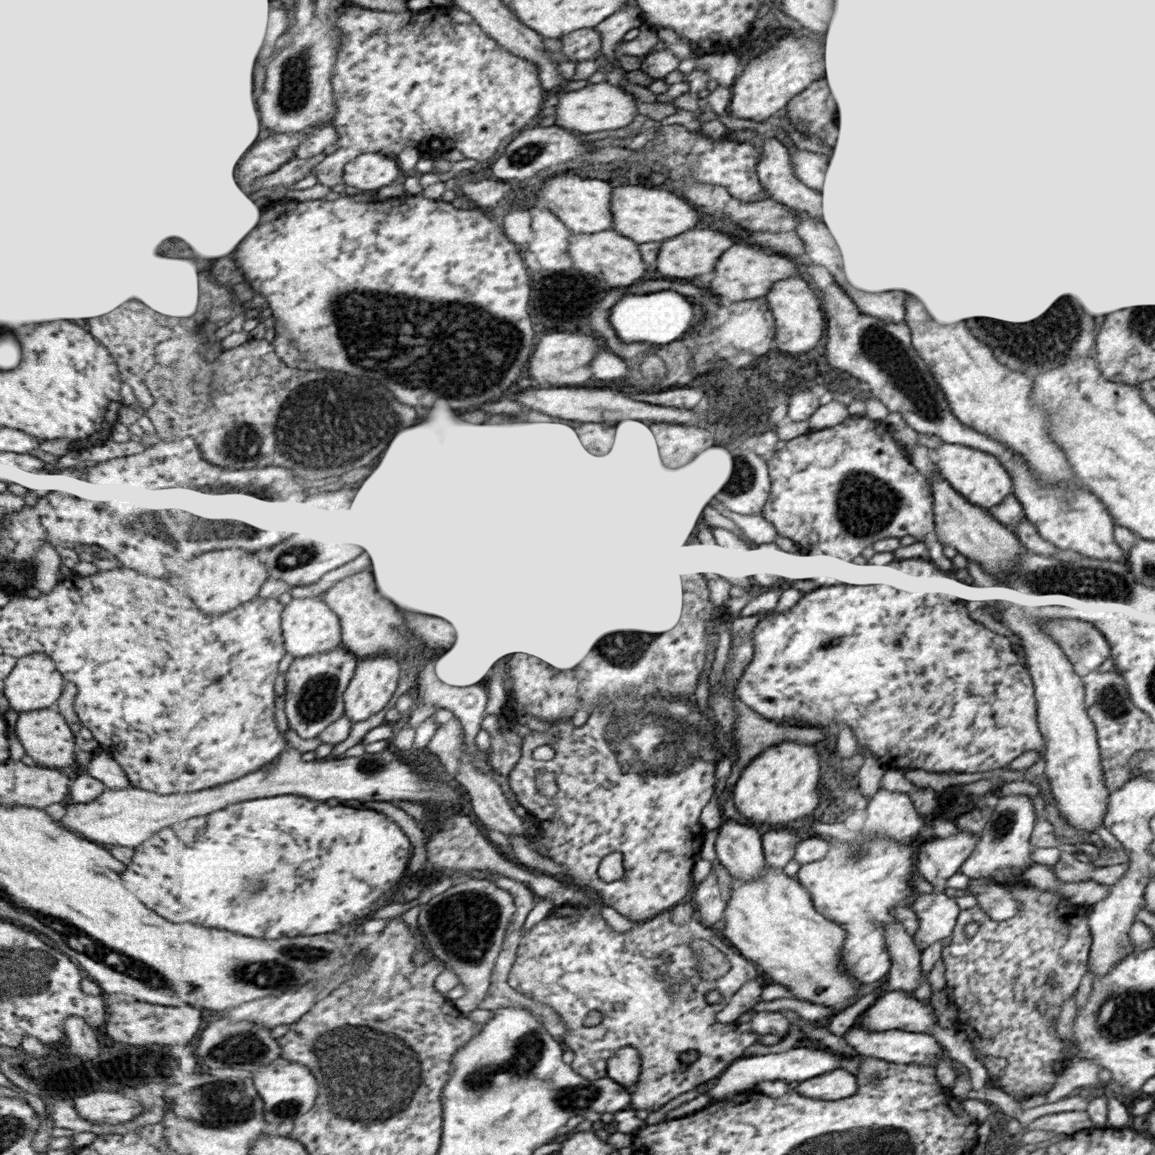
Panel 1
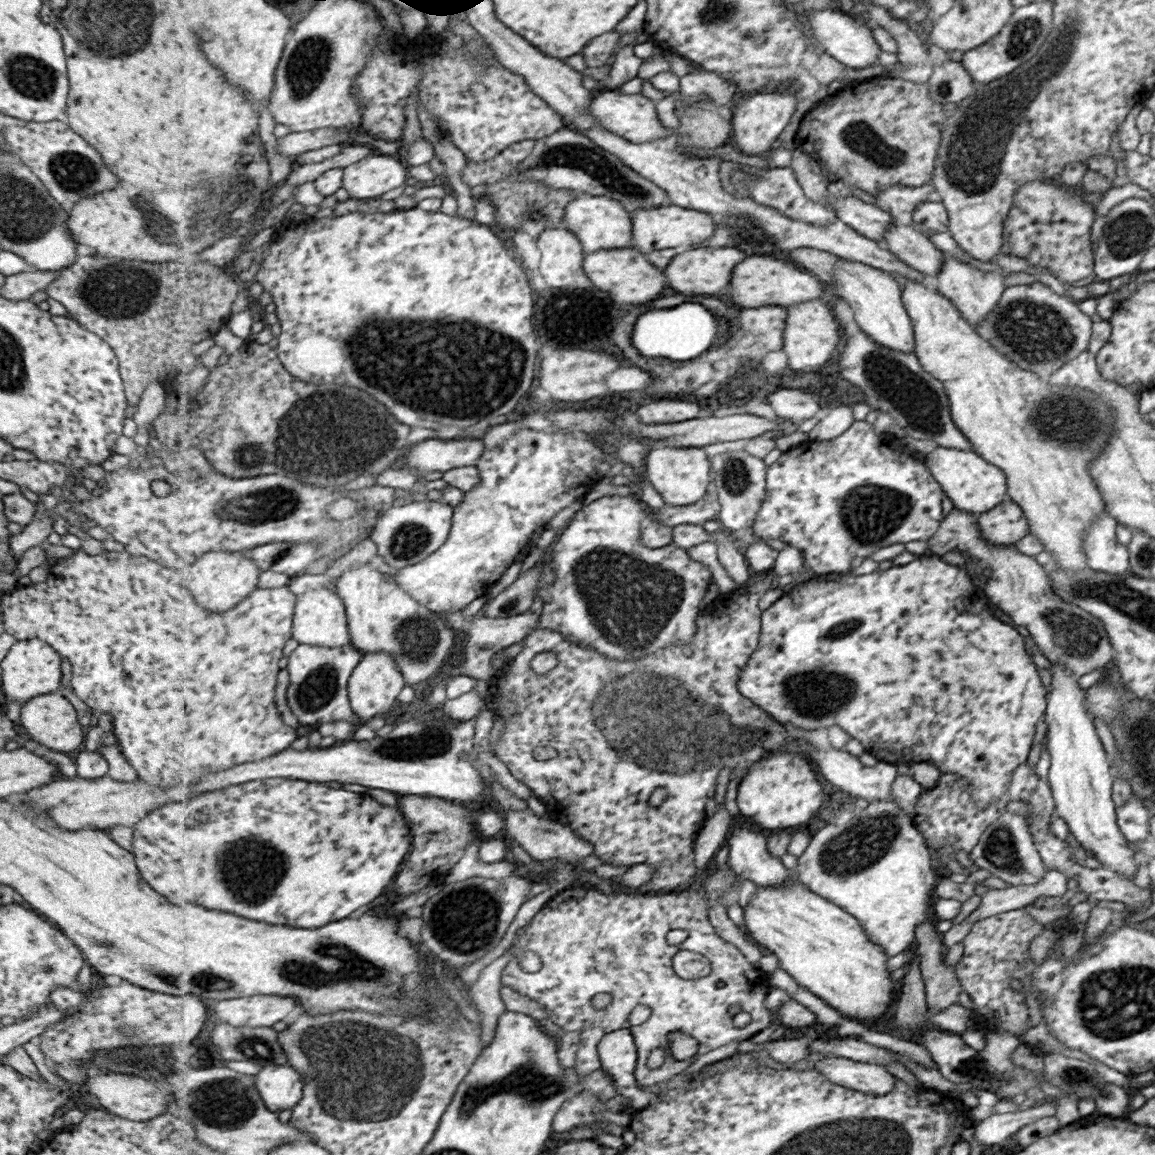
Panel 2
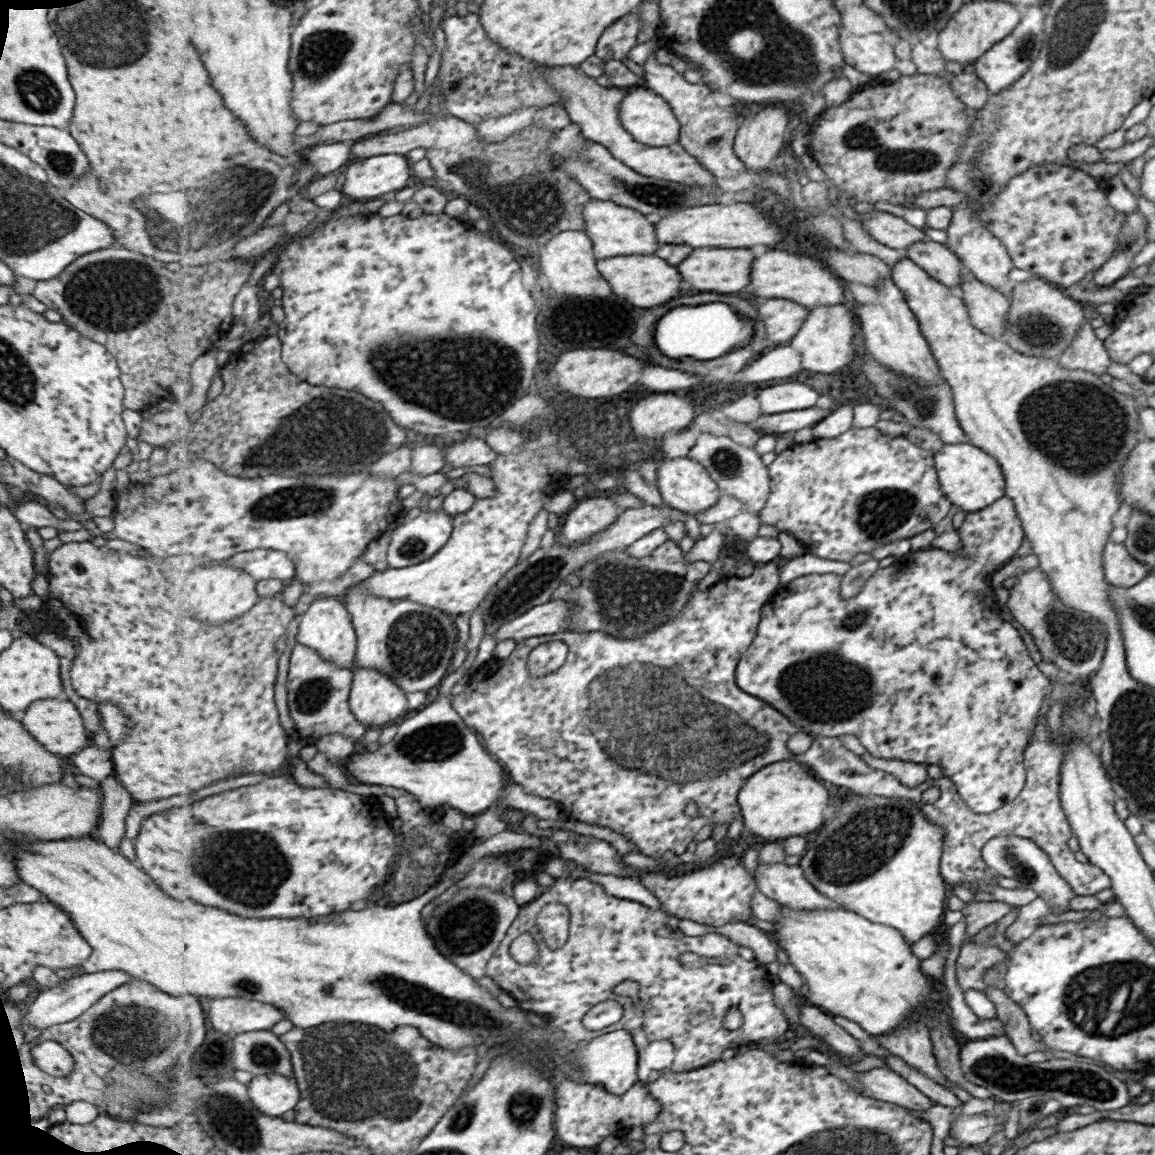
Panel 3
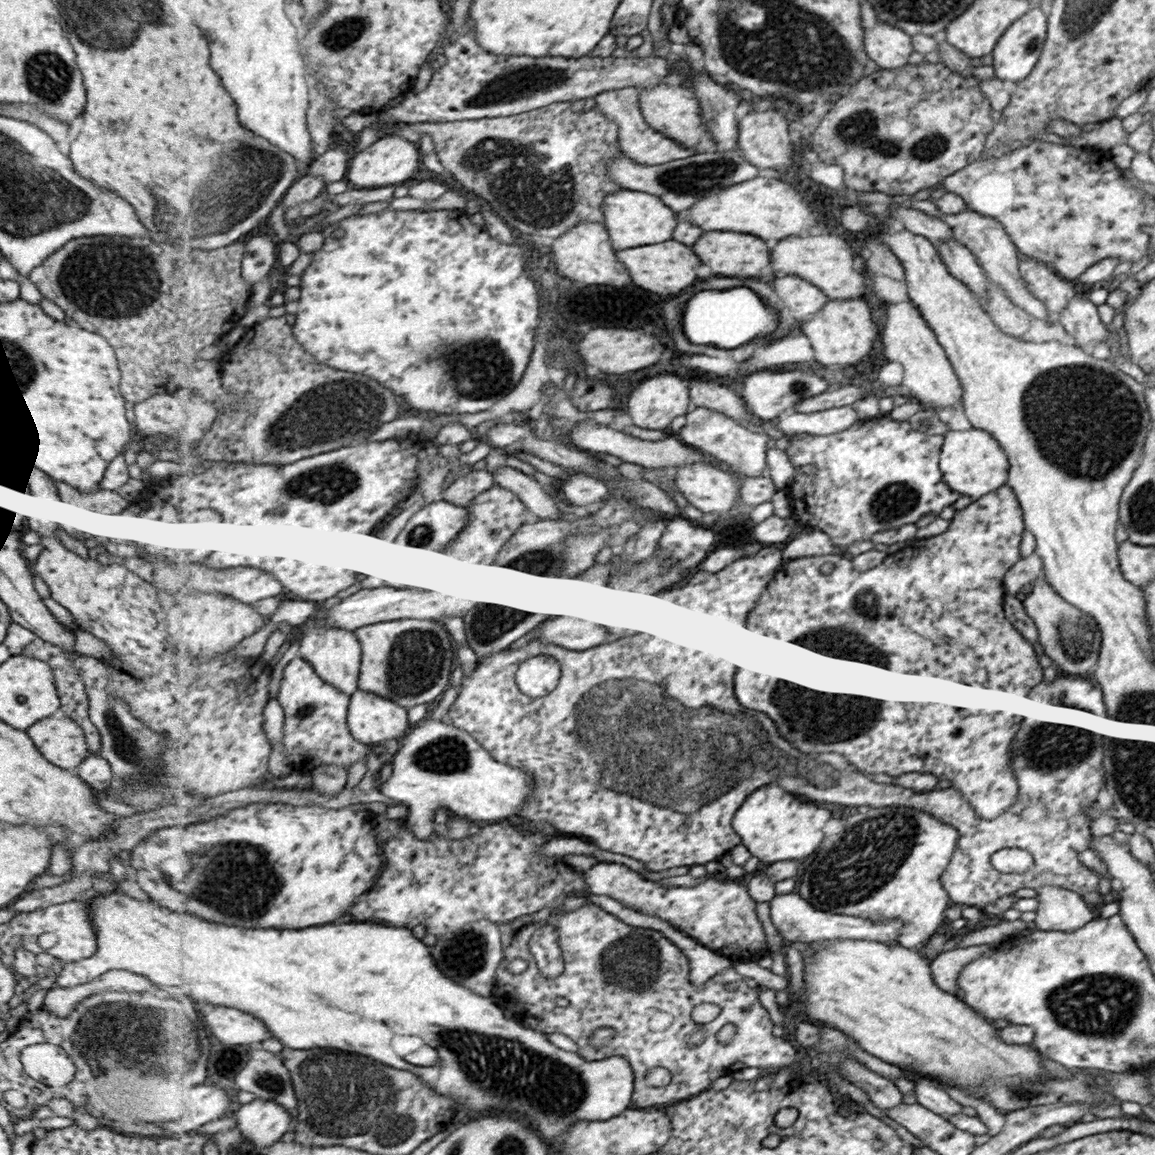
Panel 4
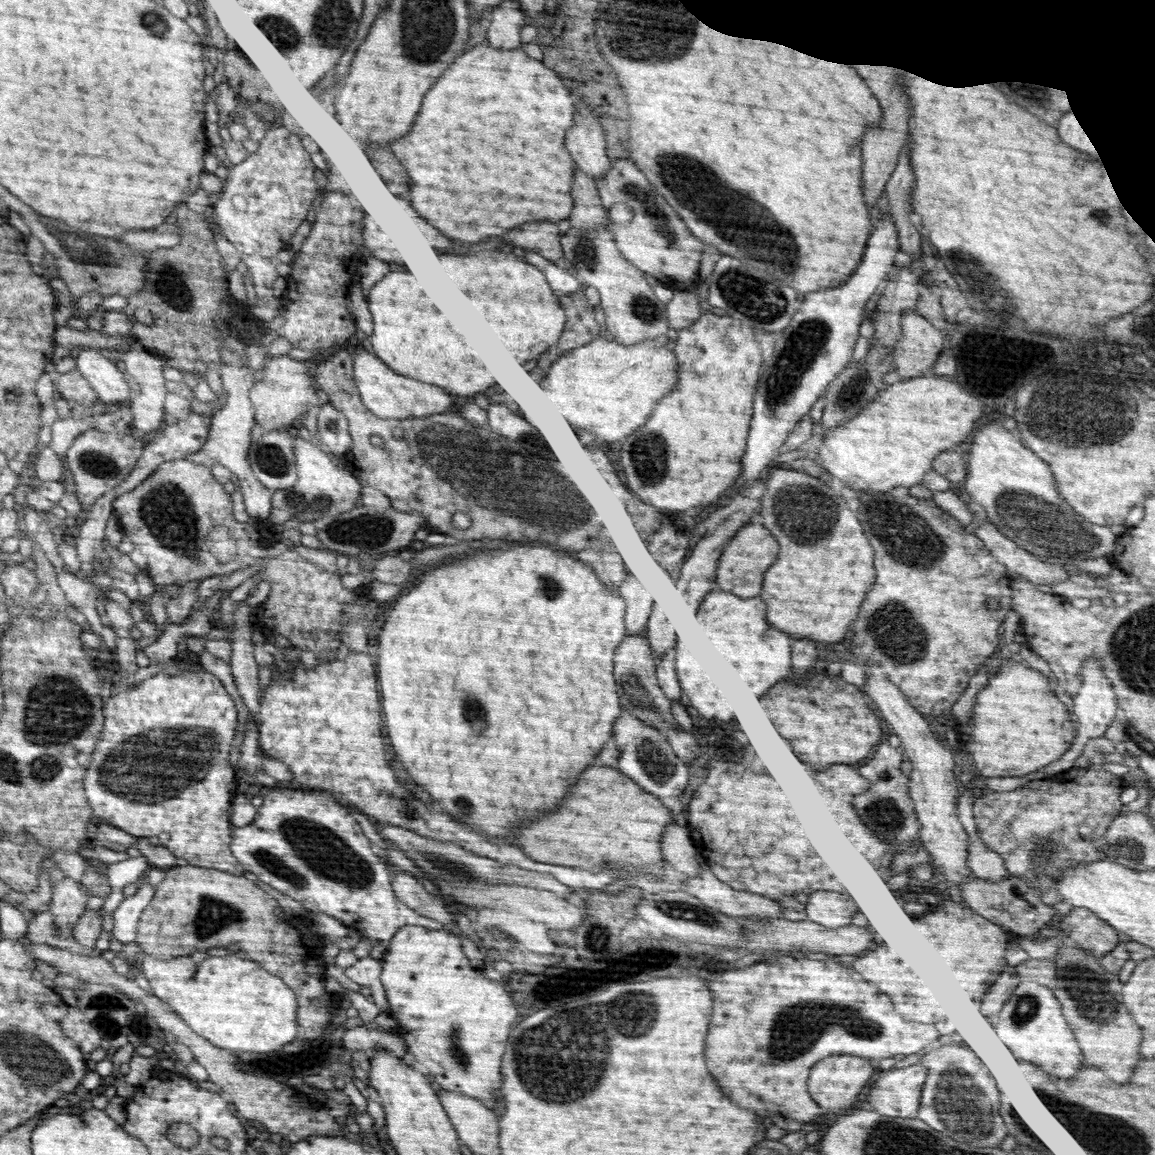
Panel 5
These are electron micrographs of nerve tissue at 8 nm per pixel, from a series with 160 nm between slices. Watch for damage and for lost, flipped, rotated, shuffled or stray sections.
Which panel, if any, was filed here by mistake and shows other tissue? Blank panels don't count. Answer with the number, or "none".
5

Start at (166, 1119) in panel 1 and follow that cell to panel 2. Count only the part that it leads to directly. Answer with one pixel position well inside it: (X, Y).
(253, 1141)

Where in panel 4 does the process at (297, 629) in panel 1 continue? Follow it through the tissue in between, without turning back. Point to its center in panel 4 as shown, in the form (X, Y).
(337, 654)

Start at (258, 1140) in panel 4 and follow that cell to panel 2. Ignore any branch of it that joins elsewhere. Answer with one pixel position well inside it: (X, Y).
(281, 1087)

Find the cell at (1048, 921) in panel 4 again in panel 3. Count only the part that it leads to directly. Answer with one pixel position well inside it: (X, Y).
(1013, 857)

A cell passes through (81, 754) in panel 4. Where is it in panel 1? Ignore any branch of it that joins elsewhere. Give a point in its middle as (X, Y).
(45, 735)

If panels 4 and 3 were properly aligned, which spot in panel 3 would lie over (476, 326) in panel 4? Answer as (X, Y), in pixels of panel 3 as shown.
(472, 345)

